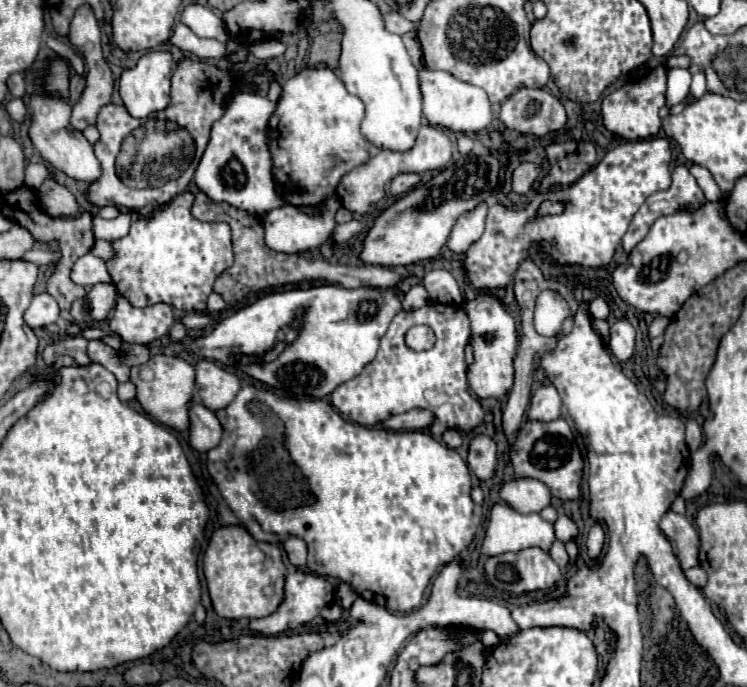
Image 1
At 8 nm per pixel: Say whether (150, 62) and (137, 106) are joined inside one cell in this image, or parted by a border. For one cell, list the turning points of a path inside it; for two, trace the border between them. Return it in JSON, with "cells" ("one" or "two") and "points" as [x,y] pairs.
{"cells":"one","points":[[149,84]]}

